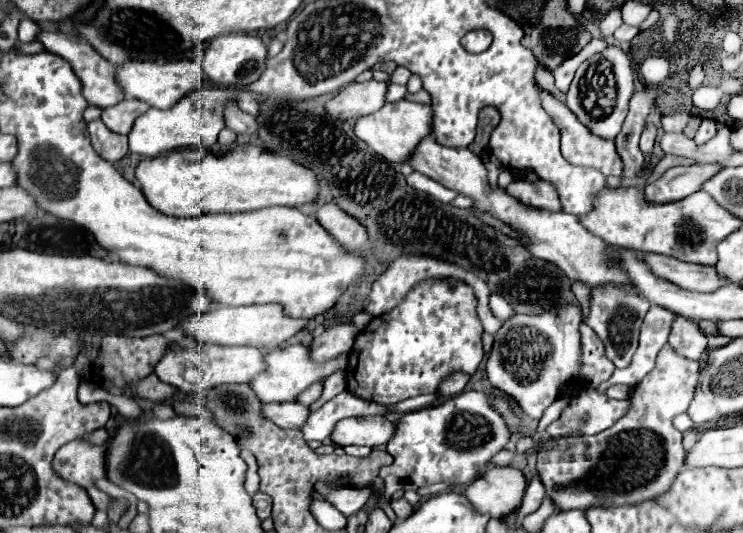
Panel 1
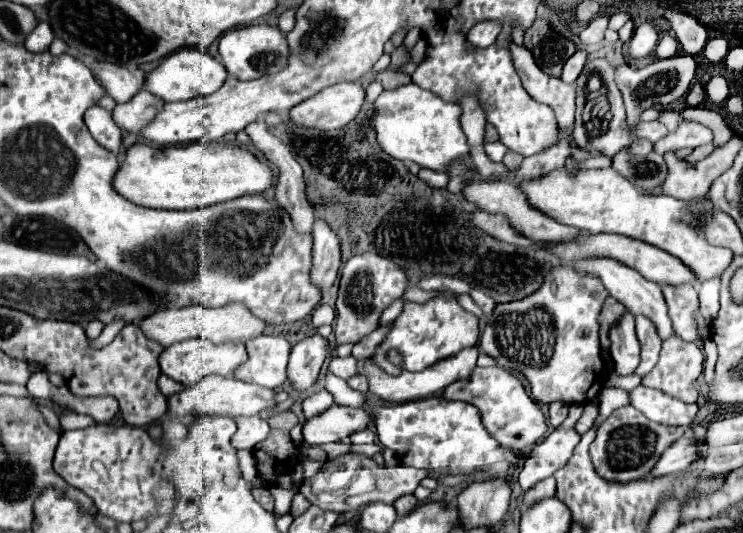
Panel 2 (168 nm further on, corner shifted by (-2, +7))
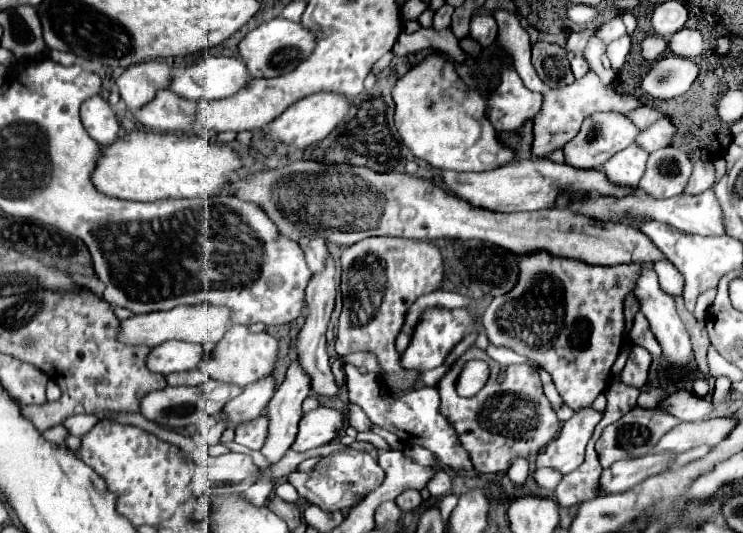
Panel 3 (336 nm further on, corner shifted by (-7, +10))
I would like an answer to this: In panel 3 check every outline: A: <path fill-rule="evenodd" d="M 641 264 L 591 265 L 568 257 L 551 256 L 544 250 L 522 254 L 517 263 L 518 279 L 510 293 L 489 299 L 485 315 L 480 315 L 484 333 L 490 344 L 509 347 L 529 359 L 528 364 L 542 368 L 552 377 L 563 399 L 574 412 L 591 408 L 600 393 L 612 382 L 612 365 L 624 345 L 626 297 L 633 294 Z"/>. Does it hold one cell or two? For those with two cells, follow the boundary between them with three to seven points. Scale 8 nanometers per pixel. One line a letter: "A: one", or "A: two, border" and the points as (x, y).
A: one

